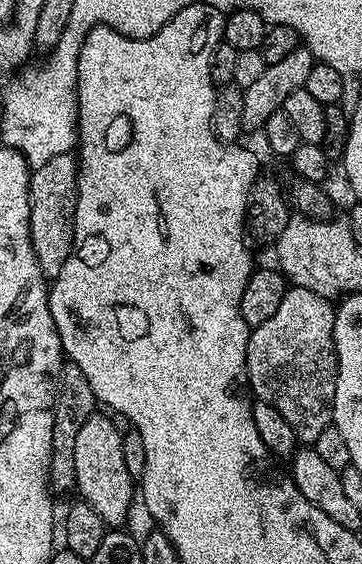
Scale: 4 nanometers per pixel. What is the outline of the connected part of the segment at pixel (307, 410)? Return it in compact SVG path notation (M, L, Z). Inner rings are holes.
M291 285L280 308L264 324L253 327L246 349L246 381L253 397L260 402L272 404L288 424L292 424L299 443L312 444L324 428L332 424L334 416L334 393L338 379L338 349L334 346L334 316L336 306L323 294L312 292L303 286Z

